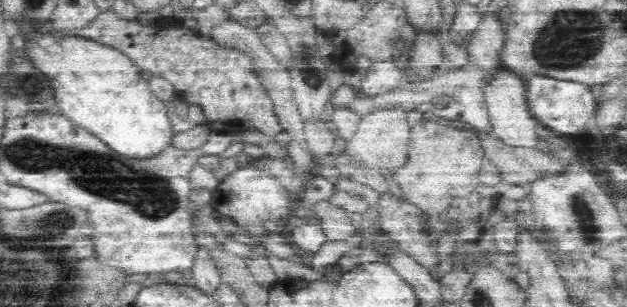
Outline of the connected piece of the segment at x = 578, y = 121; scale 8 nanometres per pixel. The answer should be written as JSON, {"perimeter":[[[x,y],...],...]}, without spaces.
{"perimeter":[[[539,77],[527,81],[529,111],[537,122],[557,135],[573,136],[589,131],[596,103],[588,85]]]}

